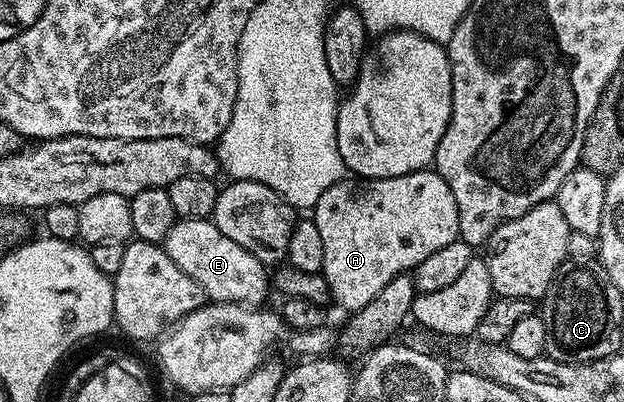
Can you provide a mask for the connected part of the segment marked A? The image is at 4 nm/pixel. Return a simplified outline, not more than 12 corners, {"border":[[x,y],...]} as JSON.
{"border":[[434,170],[316,202],[332,301],[358,312],[459,239]]}

